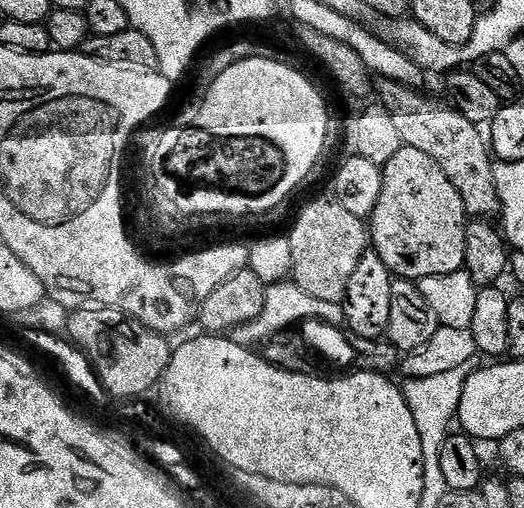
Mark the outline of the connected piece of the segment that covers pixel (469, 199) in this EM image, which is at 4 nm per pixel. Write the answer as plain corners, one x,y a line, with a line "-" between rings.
387,80
379,81
376,86
376,94
382,97
379,98
380,105
389,112
392,124
396,124
402,144
425,152
436,160
436,164
440,164
440,168
444,168
444,176
448,176
448,180
452,180
452,188
460,192
460,200
464,200
464,208
471,219
493,219
500,207
492,151
483,131
464,120
464,116
445,101
433,102
418,93
422,92

